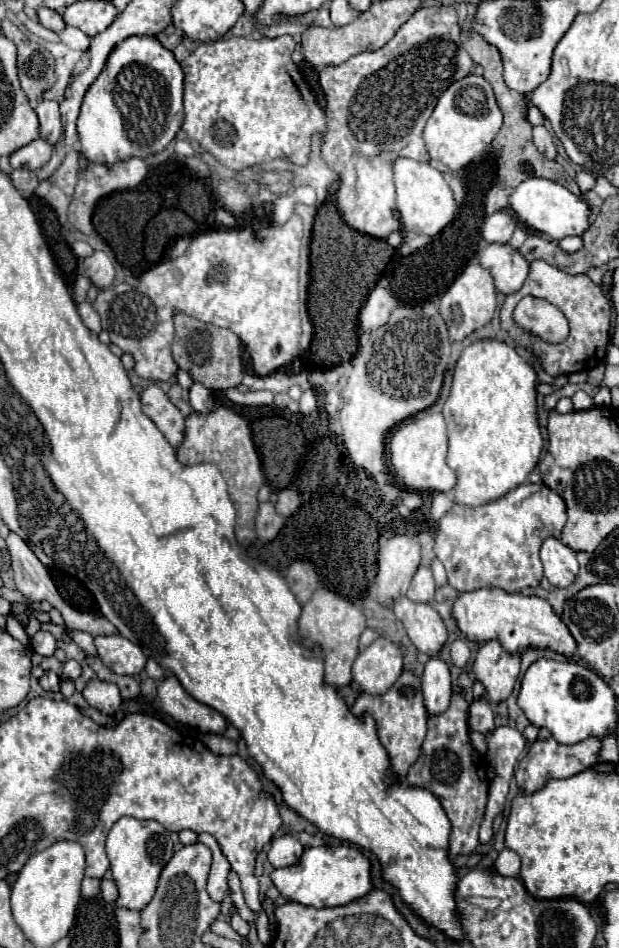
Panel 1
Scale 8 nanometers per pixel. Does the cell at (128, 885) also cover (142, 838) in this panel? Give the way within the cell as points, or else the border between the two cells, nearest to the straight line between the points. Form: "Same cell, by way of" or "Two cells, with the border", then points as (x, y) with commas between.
Same cell, by way of (140, 876), (143, 858)

